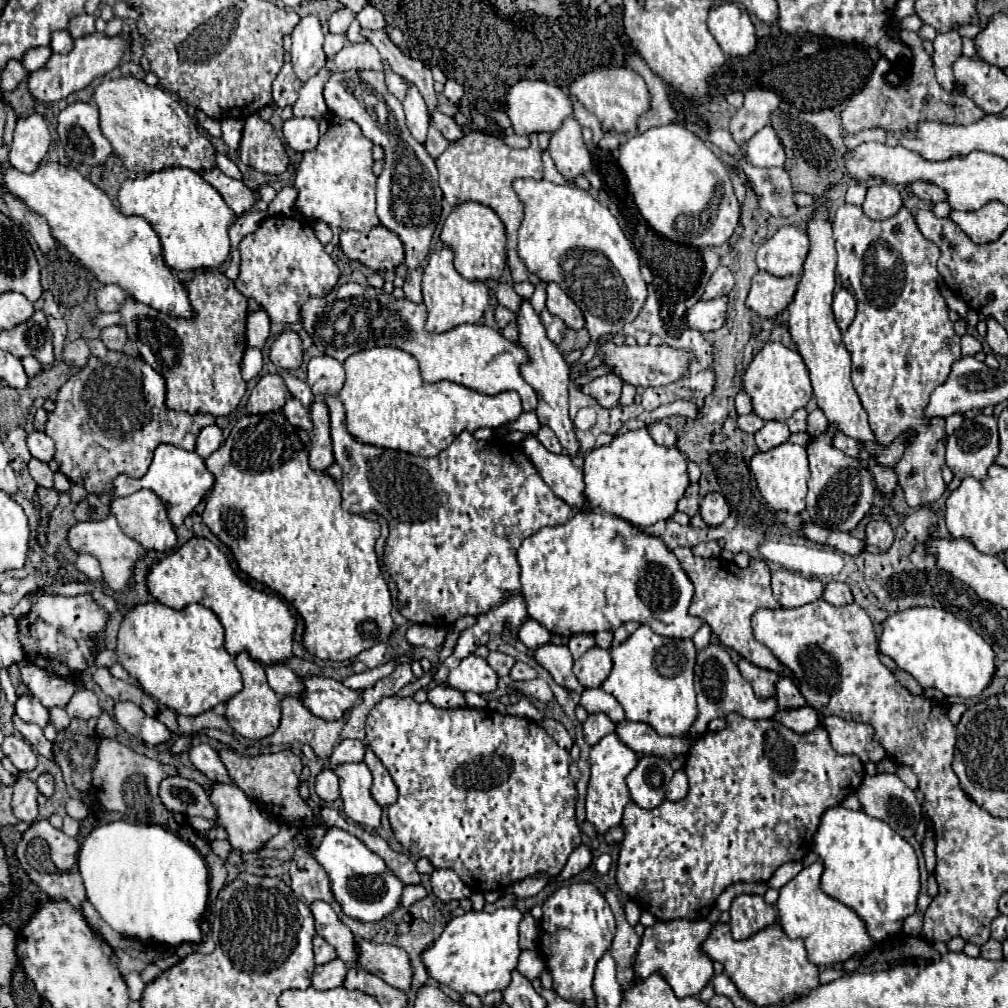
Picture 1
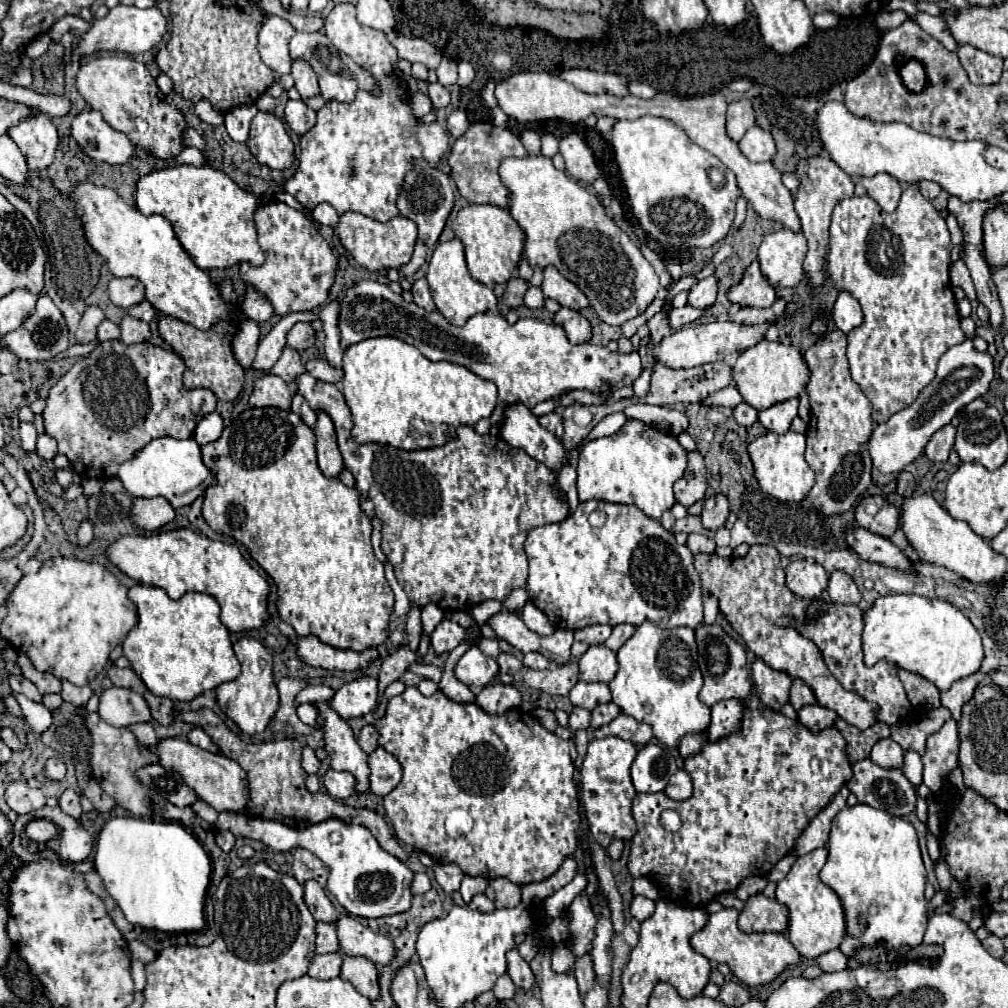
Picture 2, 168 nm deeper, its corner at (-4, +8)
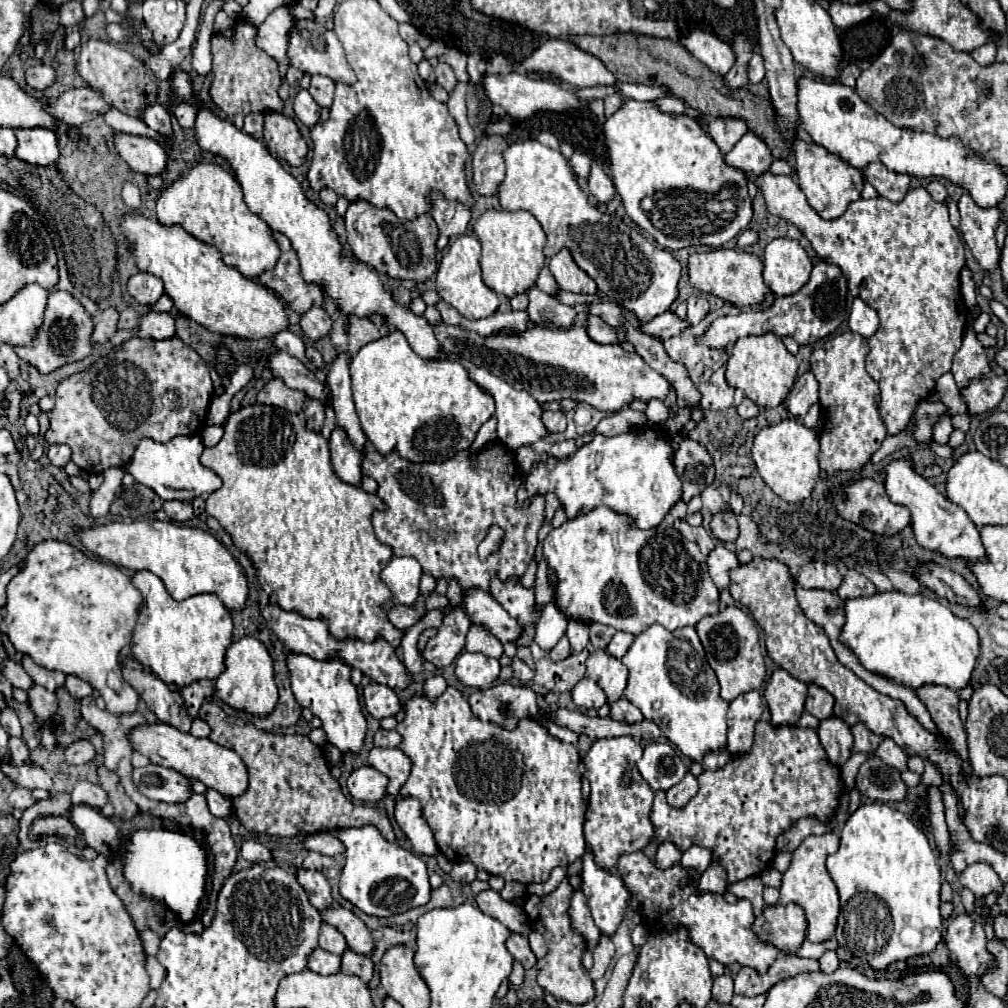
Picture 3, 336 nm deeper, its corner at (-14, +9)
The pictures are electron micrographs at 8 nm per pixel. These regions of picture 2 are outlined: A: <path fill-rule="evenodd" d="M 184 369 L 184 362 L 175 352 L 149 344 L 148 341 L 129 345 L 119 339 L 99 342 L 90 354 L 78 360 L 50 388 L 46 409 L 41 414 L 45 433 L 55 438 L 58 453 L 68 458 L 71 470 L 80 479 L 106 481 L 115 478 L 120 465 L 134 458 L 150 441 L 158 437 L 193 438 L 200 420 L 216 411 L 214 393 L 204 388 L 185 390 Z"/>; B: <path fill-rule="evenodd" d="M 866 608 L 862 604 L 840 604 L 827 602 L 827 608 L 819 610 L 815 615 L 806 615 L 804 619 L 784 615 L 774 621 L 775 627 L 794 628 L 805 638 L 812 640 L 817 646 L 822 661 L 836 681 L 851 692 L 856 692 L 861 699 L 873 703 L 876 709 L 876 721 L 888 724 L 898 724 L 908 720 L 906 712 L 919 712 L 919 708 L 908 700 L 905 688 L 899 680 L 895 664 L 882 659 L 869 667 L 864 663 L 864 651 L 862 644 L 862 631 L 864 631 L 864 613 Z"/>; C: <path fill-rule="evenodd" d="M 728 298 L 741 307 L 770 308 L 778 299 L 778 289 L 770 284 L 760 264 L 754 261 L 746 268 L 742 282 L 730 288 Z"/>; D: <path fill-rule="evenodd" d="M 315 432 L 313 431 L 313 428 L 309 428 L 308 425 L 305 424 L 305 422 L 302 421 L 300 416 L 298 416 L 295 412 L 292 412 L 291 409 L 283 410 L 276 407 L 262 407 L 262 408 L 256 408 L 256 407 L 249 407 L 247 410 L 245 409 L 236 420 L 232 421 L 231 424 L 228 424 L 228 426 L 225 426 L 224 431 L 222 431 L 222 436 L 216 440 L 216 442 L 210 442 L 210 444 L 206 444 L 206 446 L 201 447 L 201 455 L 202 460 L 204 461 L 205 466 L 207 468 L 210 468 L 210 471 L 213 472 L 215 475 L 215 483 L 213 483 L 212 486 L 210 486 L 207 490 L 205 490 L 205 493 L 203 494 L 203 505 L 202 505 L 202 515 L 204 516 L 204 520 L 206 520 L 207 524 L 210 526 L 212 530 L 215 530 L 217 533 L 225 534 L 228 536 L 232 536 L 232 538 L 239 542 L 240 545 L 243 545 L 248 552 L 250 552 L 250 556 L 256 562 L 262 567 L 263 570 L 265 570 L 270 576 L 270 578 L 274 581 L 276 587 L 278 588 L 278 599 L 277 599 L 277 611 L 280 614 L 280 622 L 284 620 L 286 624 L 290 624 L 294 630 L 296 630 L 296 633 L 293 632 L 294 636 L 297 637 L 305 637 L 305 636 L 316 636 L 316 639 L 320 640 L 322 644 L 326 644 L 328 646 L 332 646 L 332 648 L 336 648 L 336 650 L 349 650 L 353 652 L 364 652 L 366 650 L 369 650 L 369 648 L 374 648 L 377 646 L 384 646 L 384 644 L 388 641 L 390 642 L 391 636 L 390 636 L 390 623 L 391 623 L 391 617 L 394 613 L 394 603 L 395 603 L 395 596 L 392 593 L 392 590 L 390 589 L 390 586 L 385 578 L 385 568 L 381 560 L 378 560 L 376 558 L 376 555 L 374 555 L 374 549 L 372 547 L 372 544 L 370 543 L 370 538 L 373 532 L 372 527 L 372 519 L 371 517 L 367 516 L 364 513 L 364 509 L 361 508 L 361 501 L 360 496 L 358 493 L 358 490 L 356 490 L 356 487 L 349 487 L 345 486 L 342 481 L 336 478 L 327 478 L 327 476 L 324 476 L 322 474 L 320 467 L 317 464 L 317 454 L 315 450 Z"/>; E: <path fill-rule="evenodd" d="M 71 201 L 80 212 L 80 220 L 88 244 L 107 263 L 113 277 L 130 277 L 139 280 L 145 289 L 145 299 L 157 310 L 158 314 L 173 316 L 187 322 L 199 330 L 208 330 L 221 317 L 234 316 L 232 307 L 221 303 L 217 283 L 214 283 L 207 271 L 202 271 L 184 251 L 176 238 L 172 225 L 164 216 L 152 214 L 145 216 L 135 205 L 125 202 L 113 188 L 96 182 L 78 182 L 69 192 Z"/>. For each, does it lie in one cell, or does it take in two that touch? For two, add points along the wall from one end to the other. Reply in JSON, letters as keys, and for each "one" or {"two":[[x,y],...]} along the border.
{"A":"one","B":"one","C":"one","D":"one","E":"one"}

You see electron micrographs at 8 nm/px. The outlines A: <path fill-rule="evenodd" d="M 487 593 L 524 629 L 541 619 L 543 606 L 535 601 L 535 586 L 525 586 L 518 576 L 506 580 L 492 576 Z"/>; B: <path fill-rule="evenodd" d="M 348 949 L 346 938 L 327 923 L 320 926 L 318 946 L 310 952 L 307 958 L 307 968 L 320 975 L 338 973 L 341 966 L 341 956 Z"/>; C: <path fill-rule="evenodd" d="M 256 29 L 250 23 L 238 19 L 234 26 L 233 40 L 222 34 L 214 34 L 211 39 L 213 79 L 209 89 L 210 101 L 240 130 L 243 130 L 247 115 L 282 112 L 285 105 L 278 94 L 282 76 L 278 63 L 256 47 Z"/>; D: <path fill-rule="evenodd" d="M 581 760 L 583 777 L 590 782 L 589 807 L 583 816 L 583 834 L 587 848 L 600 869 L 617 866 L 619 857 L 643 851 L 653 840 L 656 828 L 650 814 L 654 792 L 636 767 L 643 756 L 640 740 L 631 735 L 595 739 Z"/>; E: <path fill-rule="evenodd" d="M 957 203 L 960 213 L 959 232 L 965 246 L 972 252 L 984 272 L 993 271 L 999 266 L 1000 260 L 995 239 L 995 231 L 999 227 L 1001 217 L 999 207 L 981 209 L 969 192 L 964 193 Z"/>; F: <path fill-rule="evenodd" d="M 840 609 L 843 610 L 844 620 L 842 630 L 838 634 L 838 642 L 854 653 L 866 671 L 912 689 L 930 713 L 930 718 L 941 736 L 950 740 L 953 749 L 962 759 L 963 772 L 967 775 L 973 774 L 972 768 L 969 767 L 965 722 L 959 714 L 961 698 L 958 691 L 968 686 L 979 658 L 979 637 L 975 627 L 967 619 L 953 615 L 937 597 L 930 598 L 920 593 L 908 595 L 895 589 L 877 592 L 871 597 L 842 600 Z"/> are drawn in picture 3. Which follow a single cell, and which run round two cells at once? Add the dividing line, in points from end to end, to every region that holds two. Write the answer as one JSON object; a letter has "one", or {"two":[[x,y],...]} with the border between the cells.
{"A":"one","B":{"two":[[317,947],[319,946],[341,955]]},"C":"one","D":"one","E":"one","F":{"two":[[915,692],[924,684],[942,684],[957,692]]}}

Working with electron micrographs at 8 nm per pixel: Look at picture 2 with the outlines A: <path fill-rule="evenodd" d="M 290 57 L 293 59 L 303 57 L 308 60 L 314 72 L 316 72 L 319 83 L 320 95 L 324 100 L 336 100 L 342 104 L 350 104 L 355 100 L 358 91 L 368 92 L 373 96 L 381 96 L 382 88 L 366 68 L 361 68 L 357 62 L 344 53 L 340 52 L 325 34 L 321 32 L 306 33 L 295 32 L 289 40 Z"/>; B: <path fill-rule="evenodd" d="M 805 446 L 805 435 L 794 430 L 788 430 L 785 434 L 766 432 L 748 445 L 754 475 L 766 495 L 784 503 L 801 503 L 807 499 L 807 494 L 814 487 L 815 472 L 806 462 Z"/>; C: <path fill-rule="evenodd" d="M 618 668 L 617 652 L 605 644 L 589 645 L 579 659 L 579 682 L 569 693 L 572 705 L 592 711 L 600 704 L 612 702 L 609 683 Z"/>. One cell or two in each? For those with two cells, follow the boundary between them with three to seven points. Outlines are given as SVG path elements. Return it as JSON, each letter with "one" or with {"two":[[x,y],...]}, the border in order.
{"A":"one","B":"one","C":{"two":[[579,681],[604,681],[608,684]]}}

